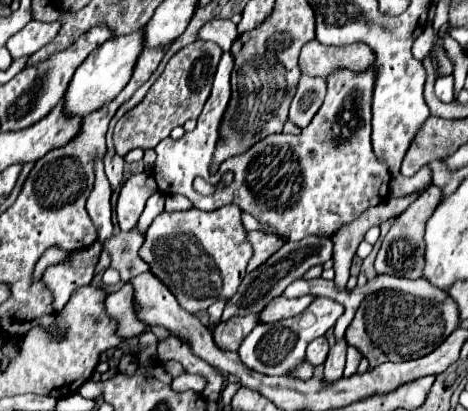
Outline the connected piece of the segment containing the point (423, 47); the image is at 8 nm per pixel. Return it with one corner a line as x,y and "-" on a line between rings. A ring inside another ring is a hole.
428,24
413,44
413,56
417,60
423,60
427,54
433,52
433,42
435,42
435,34
433,34
432,25

